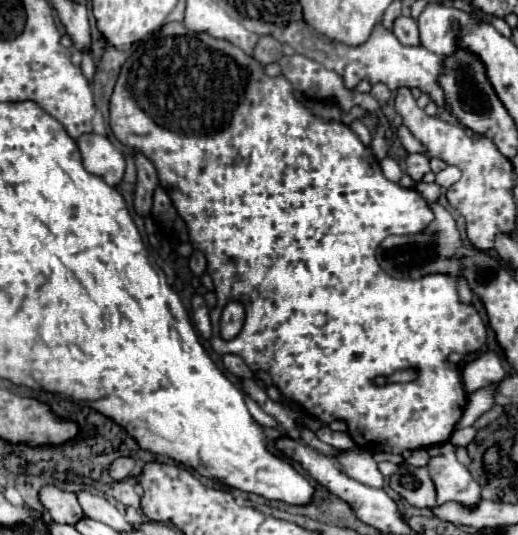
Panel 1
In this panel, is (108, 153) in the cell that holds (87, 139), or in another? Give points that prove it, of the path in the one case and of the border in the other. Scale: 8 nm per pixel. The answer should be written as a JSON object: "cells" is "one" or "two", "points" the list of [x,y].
{"cells":"one","points":[[98,142]]}

